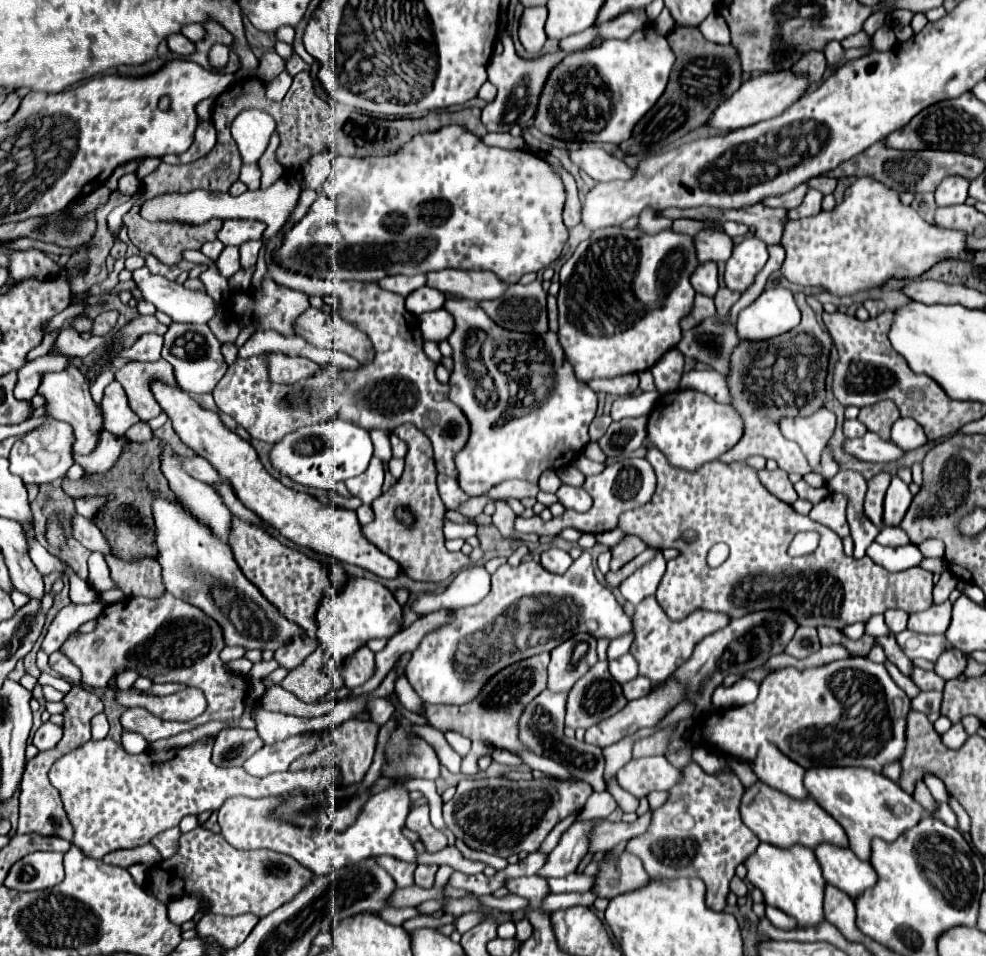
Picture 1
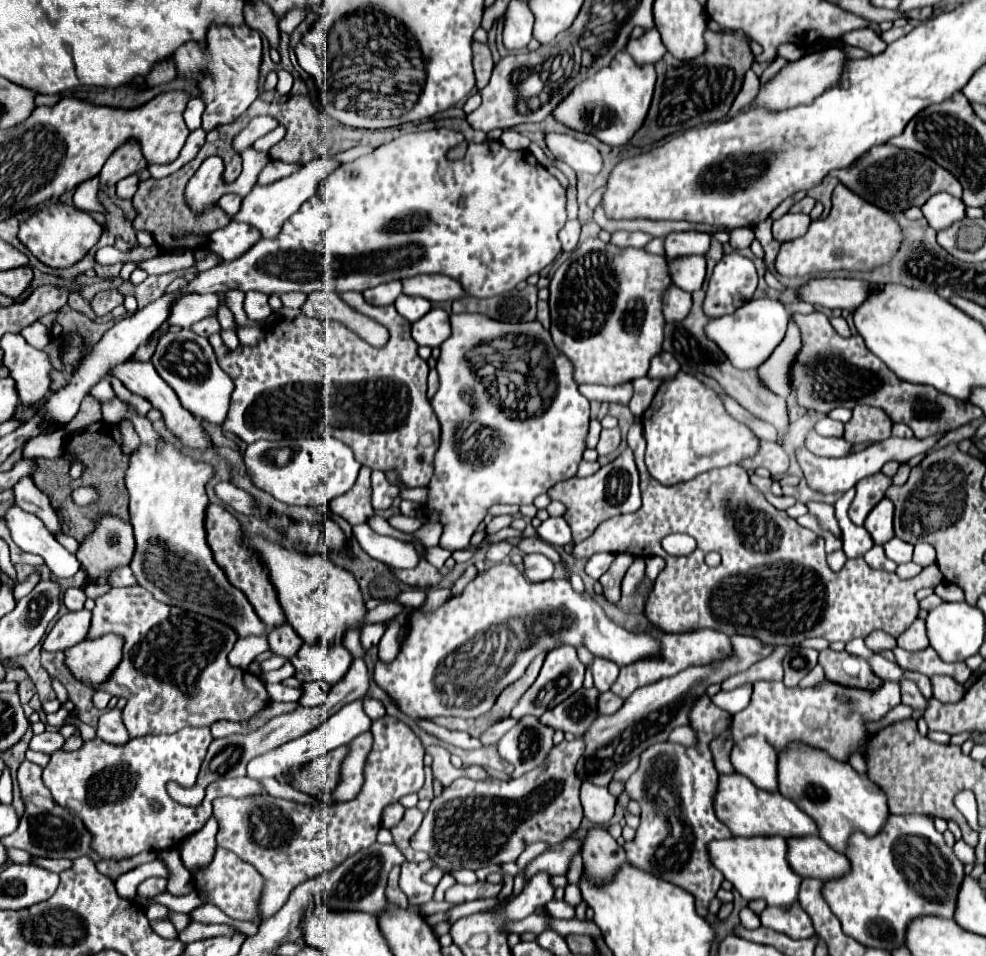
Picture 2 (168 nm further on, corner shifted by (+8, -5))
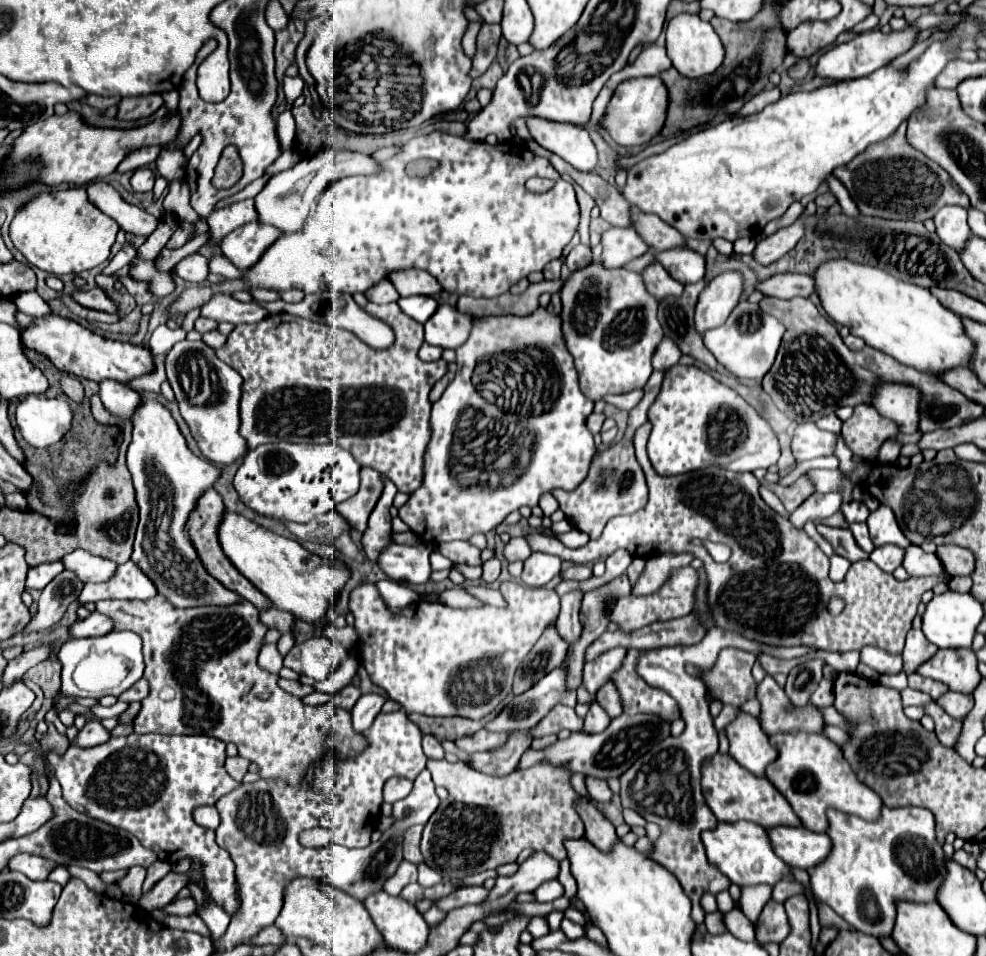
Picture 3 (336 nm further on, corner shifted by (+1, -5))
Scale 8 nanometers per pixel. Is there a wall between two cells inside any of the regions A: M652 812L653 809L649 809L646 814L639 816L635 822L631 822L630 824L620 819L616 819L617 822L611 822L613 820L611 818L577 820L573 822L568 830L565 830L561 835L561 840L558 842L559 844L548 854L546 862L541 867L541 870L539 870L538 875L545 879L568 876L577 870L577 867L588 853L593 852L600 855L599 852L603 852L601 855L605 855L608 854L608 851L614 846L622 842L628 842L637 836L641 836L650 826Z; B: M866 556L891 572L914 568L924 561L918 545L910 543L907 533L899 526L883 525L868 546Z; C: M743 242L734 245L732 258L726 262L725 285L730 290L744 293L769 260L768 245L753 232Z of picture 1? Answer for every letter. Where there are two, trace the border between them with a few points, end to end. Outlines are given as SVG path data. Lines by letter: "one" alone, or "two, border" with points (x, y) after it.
A: two, border (603, 821), (590, 833), (589, 852)
B: two, border (874, 542), (877, 541), (884, 545), (894, 546), (910, 543)
C: one

